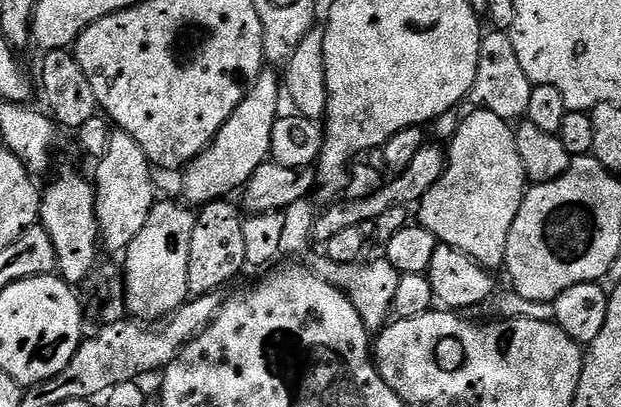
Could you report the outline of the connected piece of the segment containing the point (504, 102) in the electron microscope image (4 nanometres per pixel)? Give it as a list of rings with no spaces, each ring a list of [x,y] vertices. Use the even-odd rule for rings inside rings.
[[[492,30],[486,32],[481,39],[479,49],[479,65],[476,67],[475,84],[466,95],[464,103],[457,103],[434,120],[435,136],[438,140],[448,141],[458,132],[463,123],[475,110],[494,113],[510,121],[522,118],[530,107],[530,93],[533,84],[530,82],[519,59],[515,56],[515,49],[508,32]]]

